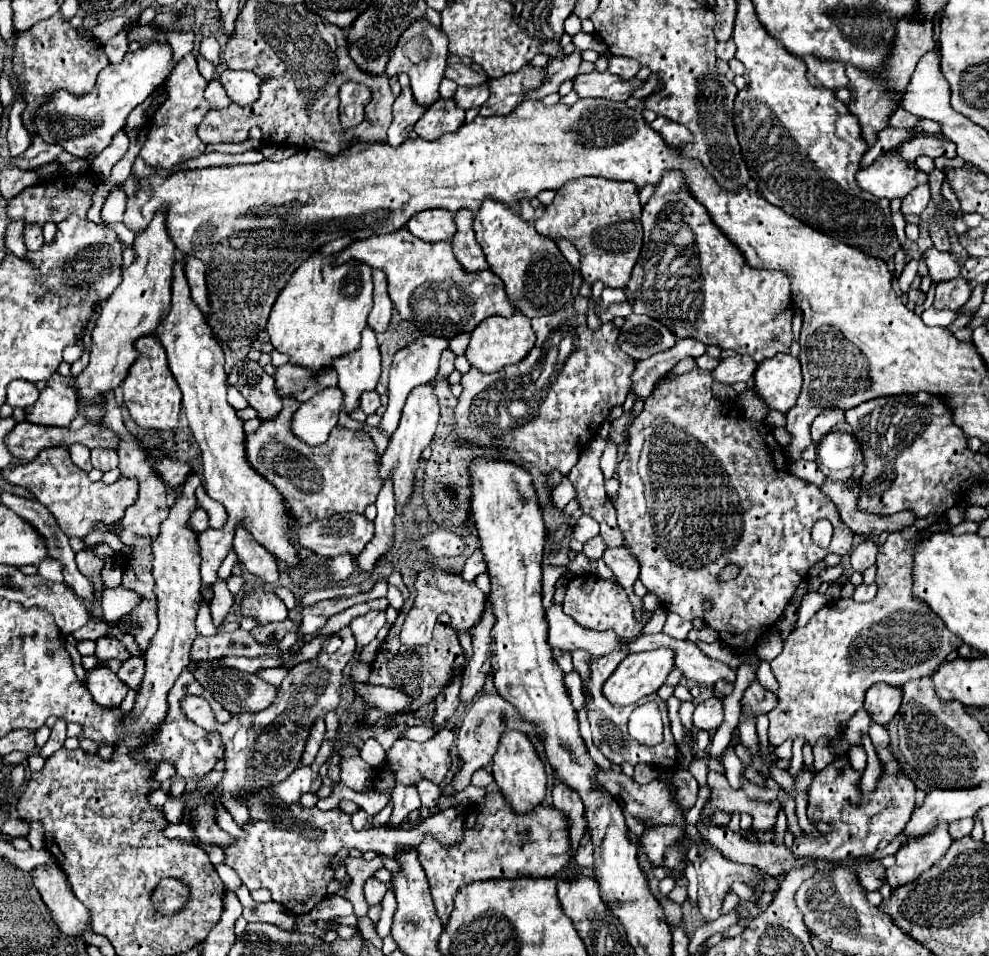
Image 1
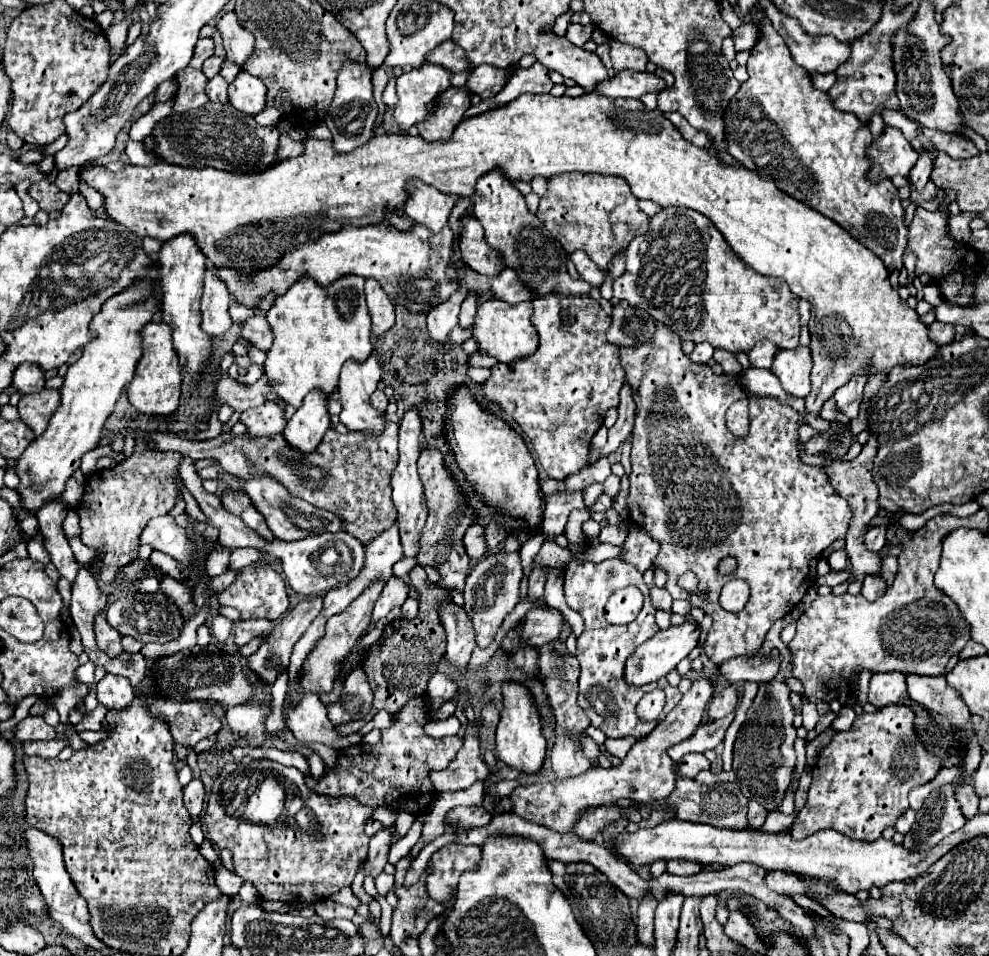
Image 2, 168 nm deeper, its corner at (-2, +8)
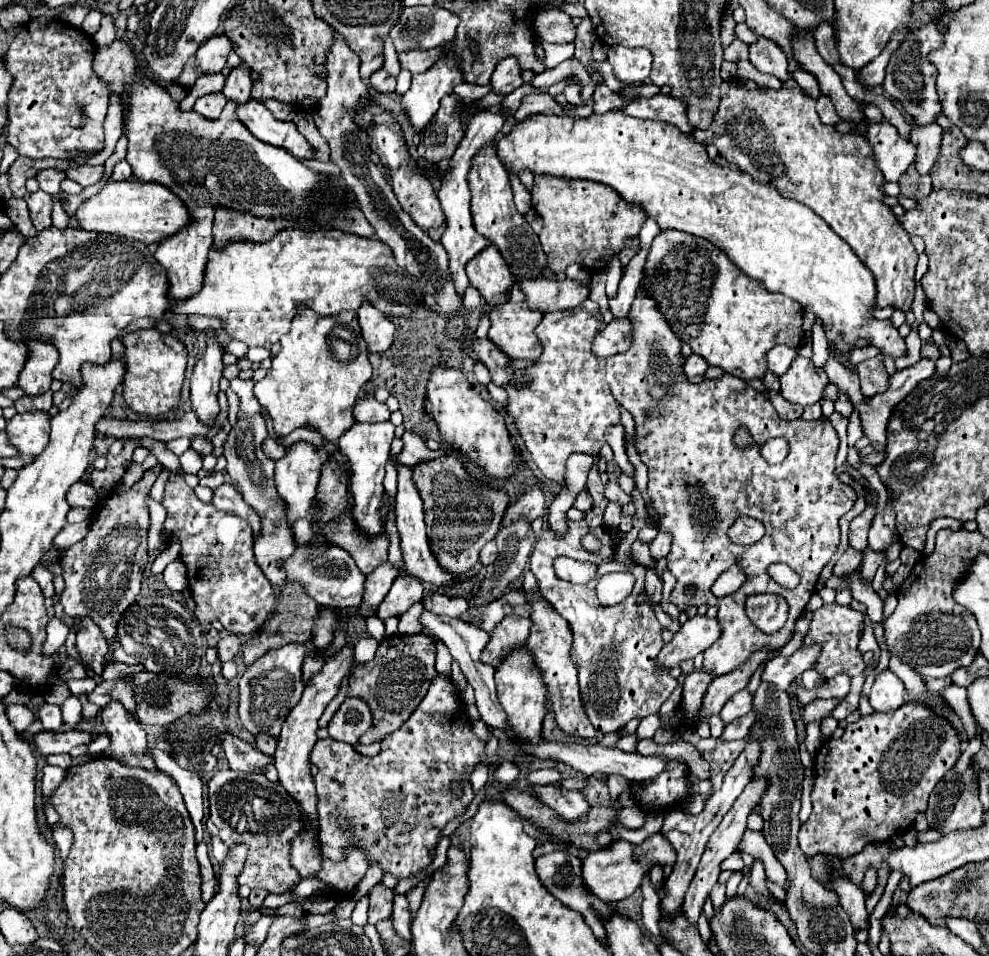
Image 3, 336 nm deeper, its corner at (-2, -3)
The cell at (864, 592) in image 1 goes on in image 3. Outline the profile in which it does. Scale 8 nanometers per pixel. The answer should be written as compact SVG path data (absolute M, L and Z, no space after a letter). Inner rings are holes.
M865 624L865 630L859 641L858 648L860 648L860 651L862 653L865 653L867 651L873 652L873 658L870 664L866 666L866 668L862 672L862 674L865 677L867 677L871 673L871 671L874 669L880 657L880 648L875 639L875 635L870 624Z

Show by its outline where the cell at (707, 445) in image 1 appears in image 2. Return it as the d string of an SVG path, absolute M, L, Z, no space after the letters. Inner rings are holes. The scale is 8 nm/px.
M656 323L654 337L646 341L646 345L620 349L620 361L624 367L624 381L630 383L636 403L630 455L630 517L660 543L654 565L668 573L666 589L672 599L688 599L694 607L702 607L712 615L714 623L704 639L706 657L714 665L722 665L732 657L754 657L772 623L798 605L806 591L816 583L820 553L836 539L846 537L852 517L850 507L834 493L834 489L830 489L830 481L826 481L822 467L806 465L800 459L798 427L804 423L804 417L774 397L746 393L736 375L714 375L708 365L690 361L682 353L680 337L674 331ZM738 399L748 399L750 405L750 433L742 439L728 431L724 419L728 407ZM724 557L734 557L738 563L736 571L730 575L718 573L718 565ZM686 571L698 575L698 589L708 593L706 601L676 585L678 577ZM732 579L744 579L750 585L750 599L738 613L724 611L718 603L722 587Z

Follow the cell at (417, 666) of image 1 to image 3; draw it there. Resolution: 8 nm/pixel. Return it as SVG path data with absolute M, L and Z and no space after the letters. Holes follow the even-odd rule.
M428 634L416 636L388 636L380 642L378 654L366 664L358 664L350 676L350 696L364 698L374 714L372 728L360 738L362 744L372 744L398 730L410 714L416 710L420 700L426 696L432 680L436 678L436 638Z

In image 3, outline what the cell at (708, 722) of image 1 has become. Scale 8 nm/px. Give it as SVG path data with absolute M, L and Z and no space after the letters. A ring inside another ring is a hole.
M748 690L736 692L720 710L720 718L724 724L730 724L732 720L748 714L752 710L752 694L748 694Z

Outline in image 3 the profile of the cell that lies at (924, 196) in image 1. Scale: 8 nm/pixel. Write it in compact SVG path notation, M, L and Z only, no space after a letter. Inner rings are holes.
M912 122L912 134L910 134L910 142L918 148L916 154L916 170L920 174L928 174L932 170L932 166L936 164L938 156L940 156L940 144L942 144L942 134L944 130L938 124L930 124L930 126L918 126Z

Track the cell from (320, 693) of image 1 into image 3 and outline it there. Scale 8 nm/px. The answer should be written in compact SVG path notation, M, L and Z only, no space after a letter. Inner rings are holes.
M390 562L382 564L378 570L368 574L366 586L364 586L364 600L356 610L358 616L362 616L362 618L376 616L376 608L384 600L384 596L388 594L396 576L398 576L398 570Z

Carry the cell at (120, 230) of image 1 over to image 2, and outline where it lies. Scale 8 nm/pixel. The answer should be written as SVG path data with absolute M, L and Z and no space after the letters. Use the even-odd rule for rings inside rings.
M80 182L78 192L86 198L88 206L93 211L104 212L104 197L94 188L88 186L86 183Z

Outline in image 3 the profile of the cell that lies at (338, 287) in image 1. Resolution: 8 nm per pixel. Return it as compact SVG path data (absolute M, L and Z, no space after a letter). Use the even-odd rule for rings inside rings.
M298 308L298 314L292 318L292 328L280 338L280 352L272 358L272 366L262 382L254 386L254 394L262 408L266 408L274 420L276 434L290 434L298 426L312 424L326 440L338 440L342 432L354 422L352 406L362 386L372 376L372 364L368 360L368 346L362 338L362 330L354 310L338 312L336 316L320 316L312 308Z

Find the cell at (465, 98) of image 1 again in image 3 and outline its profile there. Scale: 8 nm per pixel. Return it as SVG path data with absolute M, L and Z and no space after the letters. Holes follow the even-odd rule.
M508 56L508 58L500 60L492 78L490 78L492 92L500 94L500 96L506 96L506 94L514 92L522 84L520 72L522 70L518 68L518 60L514 60L514 56Z

